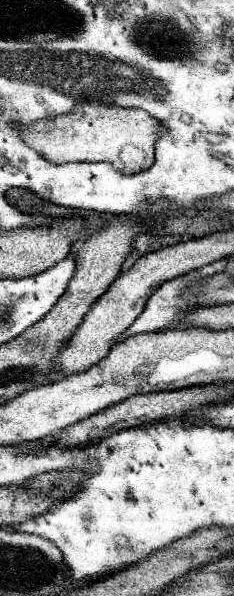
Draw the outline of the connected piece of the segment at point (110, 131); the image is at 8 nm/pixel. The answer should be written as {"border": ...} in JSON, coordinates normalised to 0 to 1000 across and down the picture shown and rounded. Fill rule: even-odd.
{"border":[[[342,169],[342,176],[325,176],[299,190],[282,193],[248,193],[231,200],[171,200],[145,203],[128,210],[85,210],[77,213],[85,233],[154,250],[179,263],[197,263],[214,273],[231,277],[265,277],[265,273],[479,273],[487,284],[504,284],[513,290],[598,290],[615,284],[650,280],[658,270],[658,237],[684,233],[684,227],[709,223],[701,210],[684,210],[684,203],[667,203],[650,193],[615,190],[607,183],[530,183],[530,180],[496,180],[496,176],[462,176],[462,173],[419,173],[419,169]],[[547,243],[547,257],[521,257],[521,250]]]}

